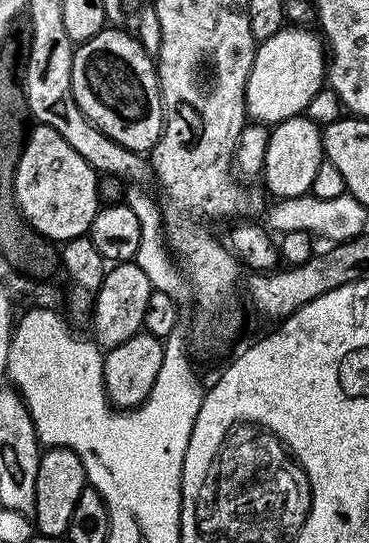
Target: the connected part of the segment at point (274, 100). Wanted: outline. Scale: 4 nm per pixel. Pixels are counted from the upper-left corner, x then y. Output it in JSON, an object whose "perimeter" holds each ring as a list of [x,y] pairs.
{"perimeter":[[[286,25],[272,37],[257,44],[252,73],[246,86],[246,114],[251,120],[273,125],[303,114],[308,101],[312,101],[312,97],[316,97],[316,93],[327,82],[328,51],[323,40],[317,34],[314,36],[312,32],[313,30],[305,27]]]}

